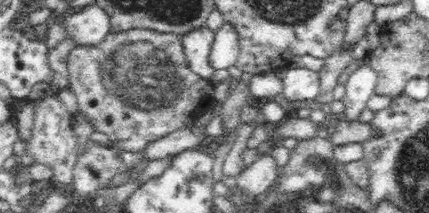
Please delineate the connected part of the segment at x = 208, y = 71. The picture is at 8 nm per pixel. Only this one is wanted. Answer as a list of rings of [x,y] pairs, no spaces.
[[[206,24],[185,32],[182,38],[188,64],[204,77],[214,74],[214,67],[210,61],[214,40],[215,32]]]

